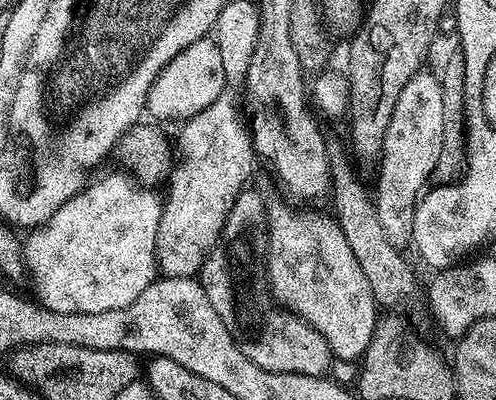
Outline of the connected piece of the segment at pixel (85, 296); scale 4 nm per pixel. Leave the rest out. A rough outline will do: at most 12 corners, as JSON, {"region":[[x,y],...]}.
{"region":[[111,173],[25,241],[44,309],[129,307],[163,201]]}

